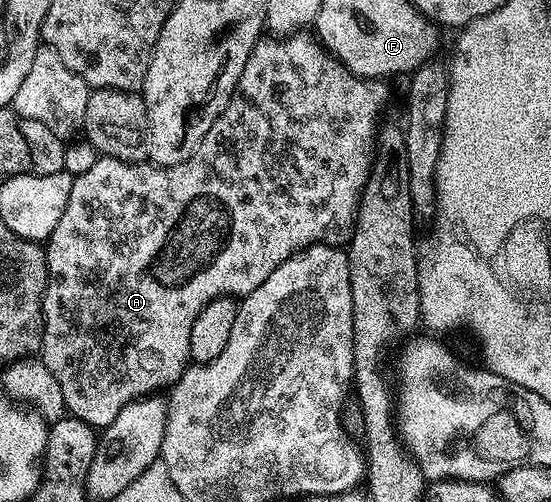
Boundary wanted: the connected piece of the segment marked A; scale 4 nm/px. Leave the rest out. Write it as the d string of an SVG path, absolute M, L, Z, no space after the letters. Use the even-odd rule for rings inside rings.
M296 34L285 39L260 39L249 54L249 62L245 62L245 70L241 70L241 78L225 110L203 132L197 150L193 150L193 154L185 158L185 162L161 168L150 162L132 162L100 155L95 158L99 160L93 161L83 173L75 176L73 190L69 193L69 206L65 206L61 222L57 222L53 234L45 241L47 285L43 295L41 358L61 386L67 412L90 428L107 428L109 422L113 422L113 418L117 418L117 414L121 414L121 410L129 402L152 395L163 390L159 388L166 389L179 381L191 360L189 330L193 330L197 314L201 314L203 307L213 302L213 298L248 296L253 290L257 290L257 286L261 286L261 282L265 282L265 278L269 278L269 274L273 274L273 270L277 270L277 266L281 266L281 262L285 262L302 248L308 248L310 244L343 246L350 241L355 229L359 199L371 173L375 129L380 119L379 110L383 106L384 81L365 80L362 76L352 75L327 52L318 39L308 36Z

